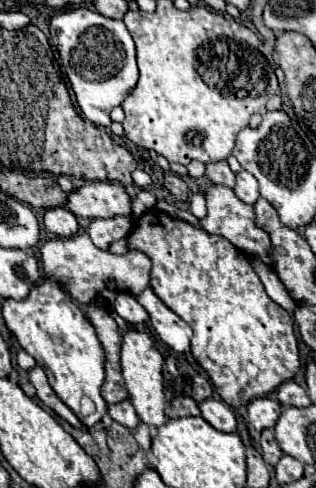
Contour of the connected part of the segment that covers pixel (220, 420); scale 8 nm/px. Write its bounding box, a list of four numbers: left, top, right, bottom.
[198,399,236,433]

